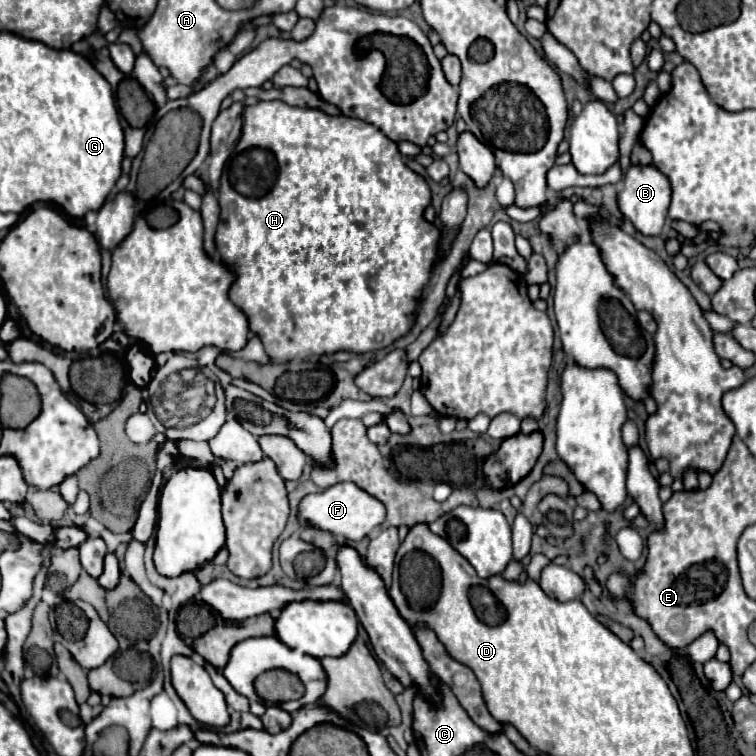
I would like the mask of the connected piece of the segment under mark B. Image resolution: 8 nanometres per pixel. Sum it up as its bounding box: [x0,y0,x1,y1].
[617,164,671,236]

